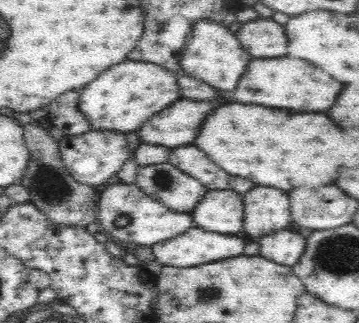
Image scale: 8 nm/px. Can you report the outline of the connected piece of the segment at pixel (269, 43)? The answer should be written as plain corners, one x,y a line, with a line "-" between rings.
250,20
244,22
235,33
240,46
252,59
280,58
286,54
288,40
284,27
274,20

